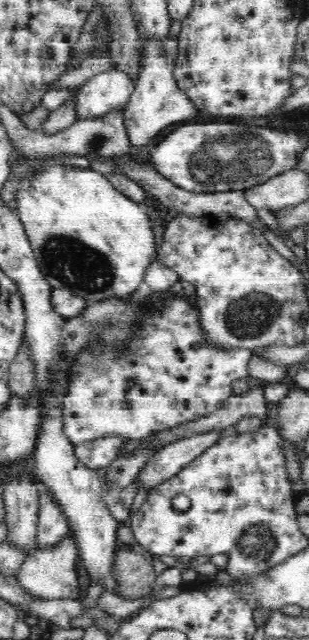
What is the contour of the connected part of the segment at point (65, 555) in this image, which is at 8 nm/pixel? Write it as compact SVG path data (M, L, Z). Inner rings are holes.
M72 531L63 535L63 539L49 547L49 549L33 550L23 562L18 571L17 580L21 582L23 590L31 596L43 599L51 598L75 598L79 597L79 584L77 582L77 561L79 561L79 552Z

